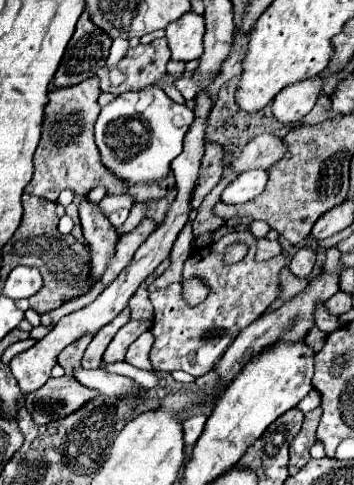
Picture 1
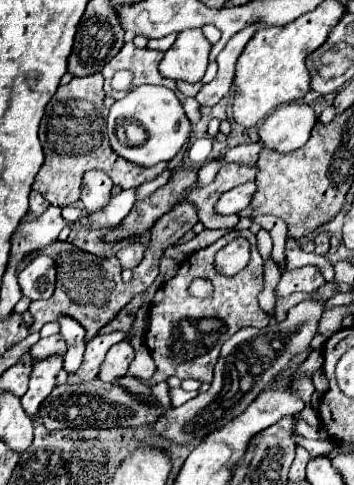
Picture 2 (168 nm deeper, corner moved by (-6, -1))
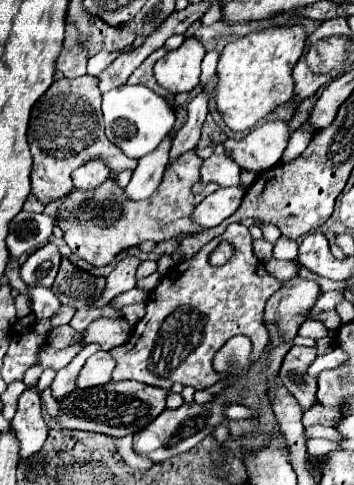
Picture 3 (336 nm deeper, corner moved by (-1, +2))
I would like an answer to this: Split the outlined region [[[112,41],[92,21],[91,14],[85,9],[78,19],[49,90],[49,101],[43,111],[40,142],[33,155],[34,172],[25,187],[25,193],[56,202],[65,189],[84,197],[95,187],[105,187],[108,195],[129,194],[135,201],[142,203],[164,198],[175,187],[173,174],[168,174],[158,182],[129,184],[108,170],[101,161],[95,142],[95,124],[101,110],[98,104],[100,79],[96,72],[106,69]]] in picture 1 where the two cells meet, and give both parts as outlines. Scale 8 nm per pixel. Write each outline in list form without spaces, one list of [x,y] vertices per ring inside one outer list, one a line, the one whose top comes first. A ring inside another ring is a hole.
[[[85,9],[60,60],[52,85],[77,85],[96,75],[99,70],[106,69],[112,41],[113,39],[92,21],[91,14]]]
[[[93,75],[77,85],[50,87],[49,101],[43,111],[40,142],[33,155],[34,172],[25,193],[56,202],[65,189],[84,197],[95,187],[105,187],[108,195],[129,194],[142,203],[164,198],[175,187],[173,174],[158,182],[132,185],[103,165],[95,142],[95,124],[101,110],[98,104],[99,84],[99,77]]]

